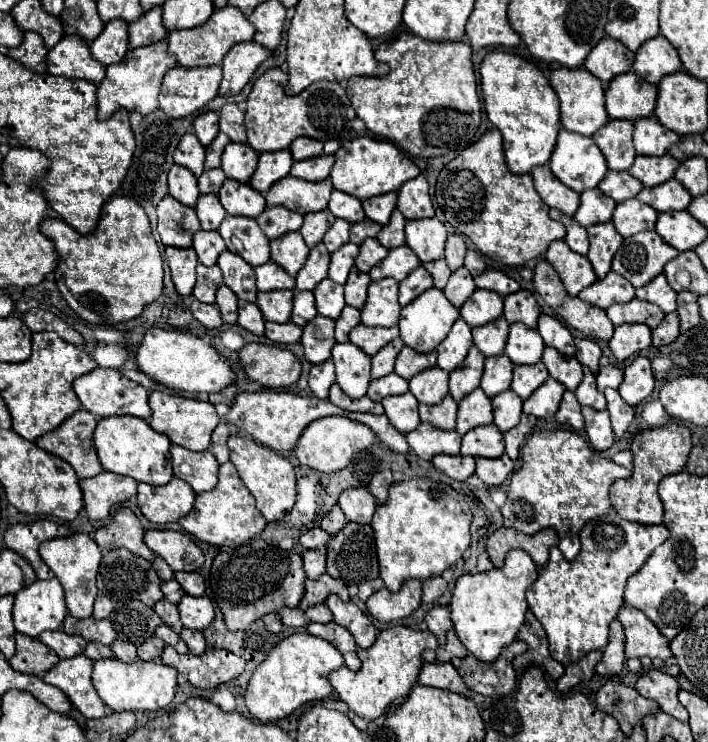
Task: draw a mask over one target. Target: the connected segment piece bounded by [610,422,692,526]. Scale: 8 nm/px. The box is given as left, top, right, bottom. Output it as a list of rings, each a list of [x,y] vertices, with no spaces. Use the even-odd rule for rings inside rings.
[[[668,422],[660,428],[650,428],[634,436],[632,454],[634,454],[634,472],[628,480],[618,480],[610,488],[610,500],[614,510],[624,518],[640,524],[660,524],[664,510],[658,496],[658,484],[668,474],[678,474],[686,468],[688,454],[692,448],[690,430],[682,424]]]

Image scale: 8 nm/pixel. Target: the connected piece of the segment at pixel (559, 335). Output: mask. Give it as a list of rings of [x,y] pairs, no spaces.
[[[542,314],[540,320],[538,320],[538,332],[540,332],[540,336],[542,336],[546,346],[556,348],[564,356],[574,356],[576,354],[572,334],[556,318]]]

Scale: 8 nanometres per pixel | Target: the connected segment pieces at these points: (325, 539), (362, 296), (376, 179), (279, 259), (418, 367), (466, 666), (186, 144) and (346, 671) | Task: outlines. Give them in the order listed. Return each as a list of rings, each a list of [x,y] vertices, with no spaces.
[[[310,528],[308,532],[304,532],[302,536],[300,536],[300,544],[306,548],[306,550],[310,550],[310,548],[322,548],[322,546],[326,546],[330,542],[330,534],[326,534],[322,528]]]
[[[352,268],[346,284],[344,284],[344,296],[346,296],[346,304],[352,308],[362,308],[366,304],[366,290],[370,284],[370,276],[360,272],[358,268]]]
[[[368,136],[350,140],[334,154],[334,158],[336,162],[330,174],[334,188],[350,196],[356,196],[358,200],[366,200],[386,192],[396,192],[406,180],[412,180],[420,174],[418,166],[400,148],[386,140],[376,140]]]
[[[288,232],[272,240],[270,250],[272,262],[282,266],[290,276],[296,276],[296,272],[304,266],[310,252],[310,248],[304,244],[304,238],[298,232]]]
[[[404,346],[400,350],[400,356],[396,358],[396,374],[402,376],[404,380],[410,380],[412,376],[416,376],[418,372],[426,370],[428,368],[428,360],[426,360],[426,354],[420,354],[420,352],[414,352],[412,348]]]
[[[516,640],[510,644],[510,648],[504,648],[498,660],[490,664],[480,662],[472,654],[452,660],[452,664],[472,692],[478,692],[482,696],[508,696],[516,690],[516,672],[512,668],[512,660],[524,652],[526,644]]]
[[[184,134],[176,152],[174,152],[174,162],[178,166],[188,168],[196,178],[204,172],[204,148],[196,140],[194,134]]]
[[[406,626],[386,628],[378,634],[376,642],[368,650],[358,648],[358,656],[362,660],[362,668],[358,672],[352,672],[350,668],[342,666],[342,668],[334,670],[328,678],[334,686],[334,690],[340,694],[340,698],[348,704],[348,708],[356,716],[360,716],[364,720],[376,720],[386,714],[388,706],[400,704],[406,700],[406,696],[410,694],[410,690],[416,684],[418,674],[422,670],[422,664],[424,664],[422,652],[436,650],[436,648],[438,648],[438,640],[428,630],[416,632]]]

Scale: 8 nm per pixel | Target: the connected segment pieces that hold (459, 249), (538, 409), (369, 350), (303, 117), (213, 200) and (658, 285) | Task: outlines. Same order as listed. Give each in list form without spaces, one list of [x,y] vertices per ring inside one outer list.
[[[458,234],[448,236],[448,242],[446,242],[446,262],[448,262],[450,270],[458,270],[460,266],[464,266],[464,256],[466,256],[464,238],[458,236]]]
[[[552,378],[544,382],[542,388],[538,388],[528,400],[524,400],[524,414],[536,416],[536,418],[550,418],[556,414],[558,404],[564,394],[564,386]]]
[[[358,324],[350,332],[350,342],[356,344],[360,350],[364,350],[372,358],[380,348],[384,348],[396,336],[398,336],[396,326],[392,326],[392,328],[370,328],[370,326]]]
[[[272,68],[264,72],[252,86],[246,106],[246,128],[248,128],[248,146],[252,146],[258,154],[286,150],[290,144],[300,138],[314,138],[320,142],[338,140],[346,142],[352,134],[352,122],[356,120],[356,112],[352,108],[346,90],[338,82],[316,82],[302,90],[298,96],[284,94],[286,72],[280,68]]]
[[[216,194],[200,196],[194,210],[202,222],[202,230],[218,230],[222,220],[228,216]]]
[[[664,274],[656,276],[656,280],[652,280],[650,284],[636,288],[636,298],[650,302],[650,304],[656,304],[666,314],[676,310],[676,292],[668,286]]]

